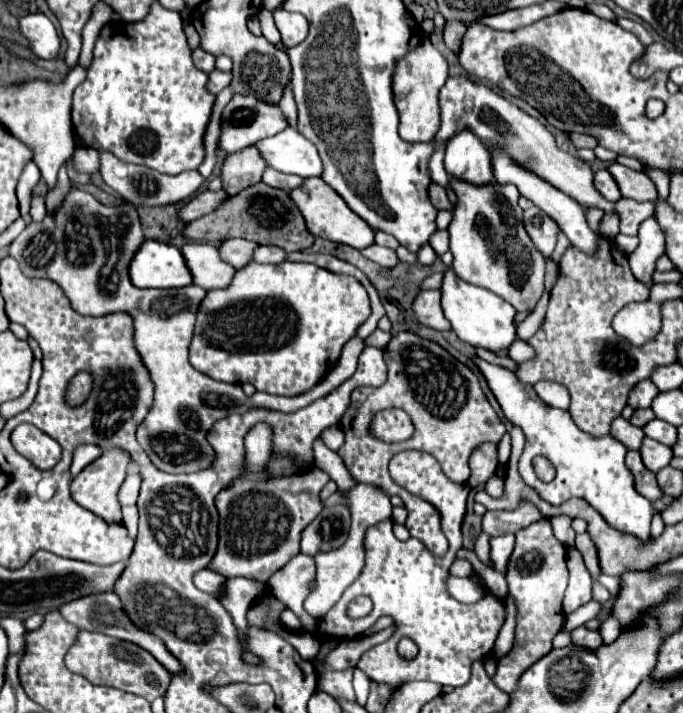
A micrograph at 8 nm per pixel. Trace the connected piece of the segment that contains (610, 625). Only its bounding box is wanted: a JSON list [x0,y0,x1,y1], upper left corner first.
[600,614,620,642]

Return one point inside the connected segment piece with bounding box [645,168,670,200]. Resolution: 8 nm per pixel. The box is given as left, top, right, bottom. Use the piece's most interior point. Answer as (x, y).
(660, 178)

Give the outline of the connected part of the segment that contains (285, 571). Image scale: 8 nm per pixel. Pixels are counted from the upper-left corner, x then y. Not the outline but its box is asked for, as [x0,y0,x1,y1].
[268,554,316,633]

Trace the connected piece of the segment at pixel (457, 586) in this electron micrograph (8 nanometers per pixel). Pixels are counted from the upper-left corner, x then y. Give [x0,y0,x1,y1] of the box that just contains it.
[448,576,484,604]

